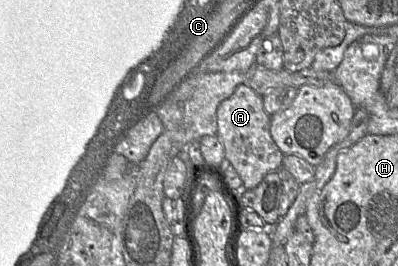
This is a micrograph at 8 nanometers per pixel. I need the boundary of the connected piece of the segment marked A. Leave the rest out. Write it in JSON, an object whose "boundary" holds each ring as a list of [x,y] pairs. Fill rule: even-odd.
{"boundary":[[[240,84],[217,108],[217,135],[225,153],[225,163],[231,164],[243,182],[243,189],[255,188],[272,171],[282,167],[284,154],[270,133],[271,116],[263,107],[262,96],[248,84]]]}

